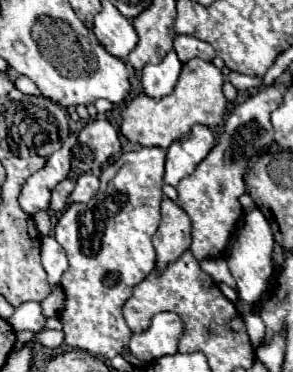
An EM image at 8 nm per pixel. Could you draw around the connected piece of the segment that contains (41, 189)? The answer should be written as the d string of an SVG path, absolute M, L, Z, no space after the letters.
M76 131L63 142L62 148L56 150L52 156L48 156L46 166L32 174L20 192L20 206L30 216L38 210L46 210L50 206L50 192L52 188L68 178L71 172L71 150L77 142L79 132Z

